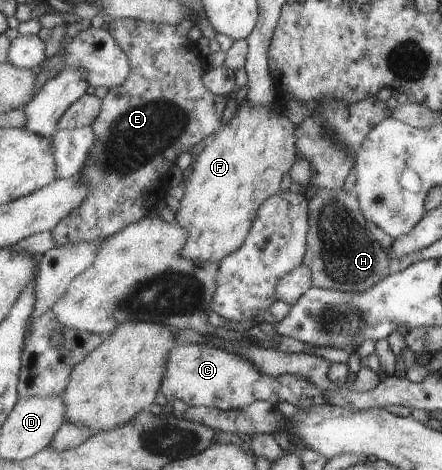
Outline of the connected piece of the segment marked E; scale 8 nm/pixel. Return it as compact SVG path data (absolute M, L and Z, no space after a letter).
M133 18L108 20L107 30L128 57L129 75L119 87L108 87L107 94L100 99L100 111L89 125L96 140L89 149L85 165L81 165L81 171L75 176L89 189L89 193L77 209L51 229L55 246L106 238L156 211L156 203L164 199L169 188L169 167L175 163L175 157L179 153L190 152L197 141L219 129L225 96L211 93L201 81L203 65L197 57L195 43L187 37L191 27L191 19L183 19L174 26Z

